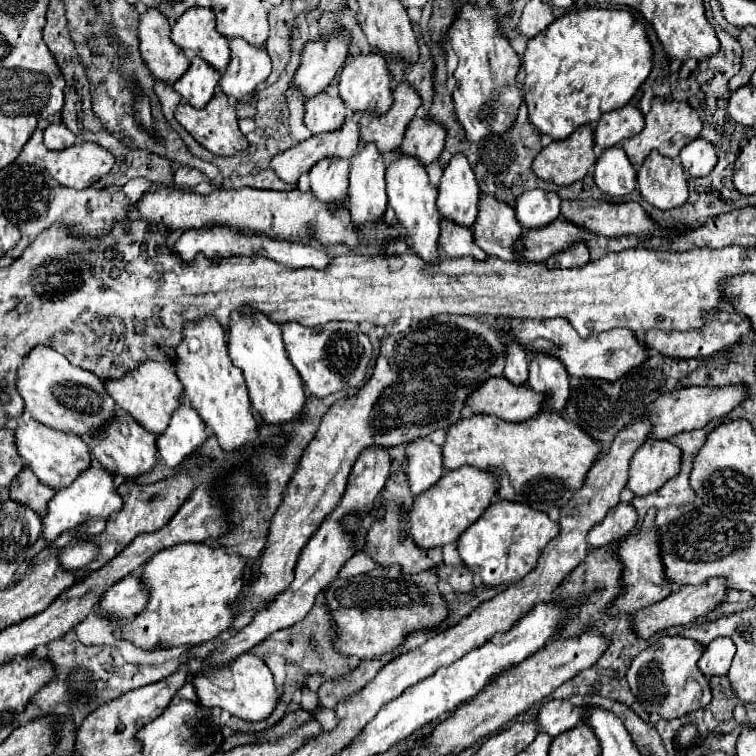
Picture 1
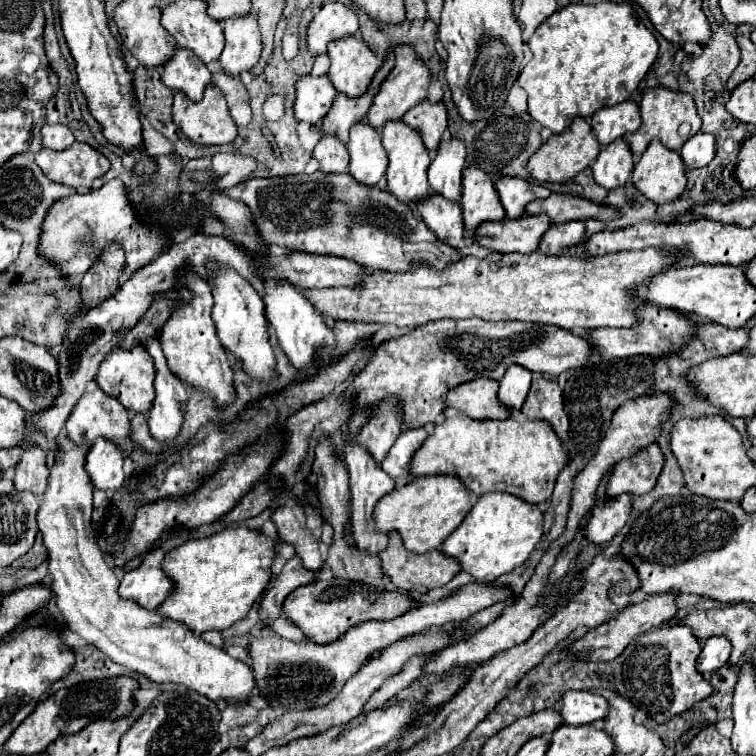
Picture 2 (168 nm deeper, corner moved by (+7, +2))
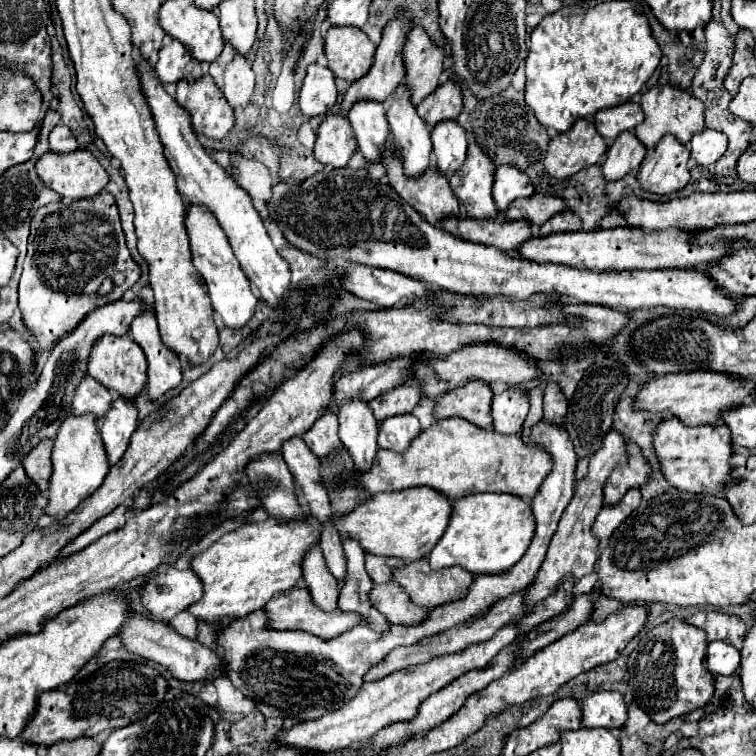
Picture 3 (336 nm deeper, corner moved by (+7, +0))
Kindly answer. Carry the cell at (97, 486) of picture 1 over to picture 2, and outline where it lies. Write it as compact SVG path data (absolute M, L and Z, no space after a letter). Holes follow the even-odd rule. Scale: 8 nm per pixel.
M104 438L94 440L86 456L86 470L96 488L106 492L118 490L126 480L122 466L124 466L124 452L116 444L112 444L112 440Z

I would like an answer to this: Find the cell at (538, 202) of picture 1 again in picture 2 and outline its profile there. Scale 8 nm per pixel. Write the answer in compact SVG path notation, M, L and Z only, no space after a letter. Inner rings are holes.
M498 176L496 178L496 192L506 210L506 218L514 220L514 218L524 216L526 204L536 200L536 194L530 188L542 188L542 186L532 184L518 176Z

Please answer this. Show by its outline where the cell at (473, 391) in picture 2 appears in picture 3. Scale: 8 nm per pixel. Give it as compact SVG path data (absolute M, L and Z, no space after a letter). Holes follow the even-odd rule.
M466 382L460 388L448 390L434 406L434 416L460 416L478 428L492 428L492 388L486 382Z

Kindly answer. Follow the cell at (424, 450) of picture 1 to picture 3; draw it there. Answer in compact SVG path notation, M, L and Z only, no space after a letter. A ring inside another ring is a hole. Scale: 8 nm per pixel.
M412 414L392 416L380 424L378 432L378 446L388 448L394 452L404 452L412 444L412 440L420 434L420 422Z

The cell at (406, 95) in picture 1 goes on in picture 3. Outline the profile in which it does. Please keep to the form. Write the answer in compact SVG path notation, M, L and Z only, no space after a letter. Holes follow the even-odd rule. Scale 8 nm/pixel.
M412 28L406 36L402 58L406 66L404 84L410 92L410 100L418 106L428 94L438 88L438 78L442 74L444 50L434 46L424 28Z

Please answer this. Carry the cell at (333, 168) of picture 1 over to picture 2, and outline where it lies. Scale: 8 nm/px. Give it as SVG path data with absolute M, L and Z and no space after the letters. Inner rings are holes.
M322 136L312 156L320 162L322 172L346 172L350 156L346 144L338 136Z

